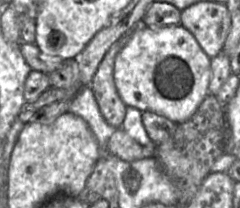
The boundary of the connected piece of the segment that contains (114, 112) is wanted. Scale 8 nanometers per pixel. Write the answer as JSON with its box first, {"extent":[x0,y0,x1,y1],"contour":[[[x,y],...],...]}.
{"extent":[91,23,142,129],"contour":[[[142,23],[132,28],[110,47],[91,82],[91,88],[102,116],[109,125],[117,129],[122,128],[127,106],[119,96],[114,82],[115,59],[130,39],[132,32],[141,25]]]}

